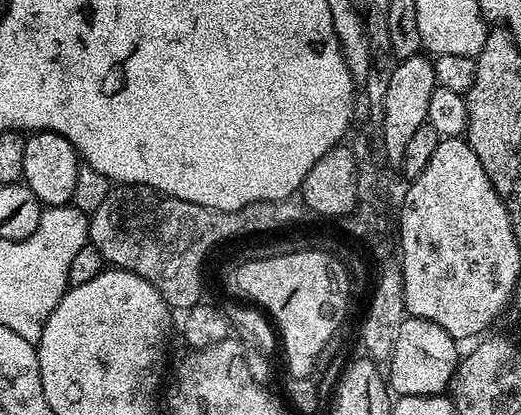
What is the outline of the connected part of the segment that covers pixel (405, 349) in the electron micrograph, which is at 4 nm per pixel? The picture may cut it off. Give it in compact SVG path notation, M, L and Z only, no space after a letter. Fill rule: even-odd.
M406 315L395 334L393 353L387 361L387 383L397 396L439 396L452 385L459 363L458 341L443 326Z

